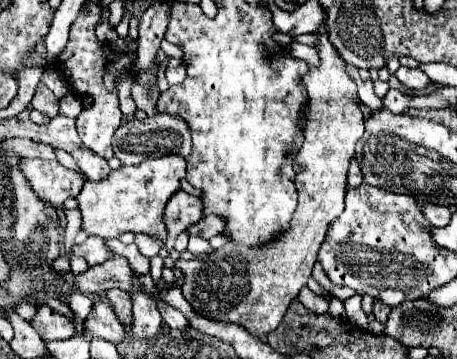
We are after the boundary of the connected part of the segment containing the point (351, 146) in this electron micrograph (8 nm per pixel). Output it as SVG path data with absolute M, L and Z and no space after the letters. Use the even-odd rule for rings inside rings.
M321 26L315 34L319 66L309 66L309 72L301 78L309 106L303 120L305 140L295 154L295 186L299 202L291 216L289 230L269 246L249 248L225 244L203 260L175 260L175 266L179 266L185 274L183 294L195 312L213 320L237 322L253 336L263 336L275 330L289 304L307 284L329 224L343 212L349 160L355 154L355 144L363 136L365 128L355 80L347 74L345 62L339 58L335 46L331 46L325 26Z

